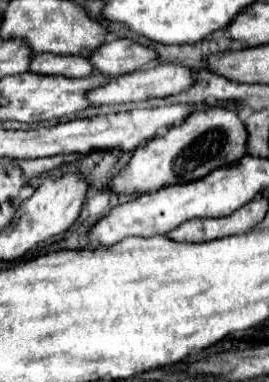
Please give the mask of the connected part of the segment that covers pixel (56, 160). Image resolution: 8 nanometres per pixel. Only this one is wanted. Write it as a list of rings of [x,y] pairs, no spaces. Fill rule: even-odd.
[[[47,157],[47,159],[31,159],[31,161],[17,161],[21,165],[21,169],[25,171],[25,175],[29,179],[33,179],[35,175],[39,175],[45,169],[53,169],[57,165],[61,165],[61,157]]]

